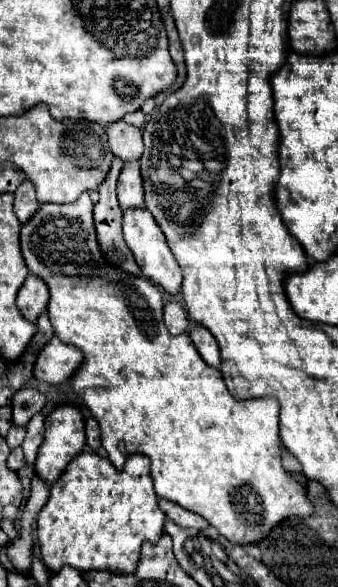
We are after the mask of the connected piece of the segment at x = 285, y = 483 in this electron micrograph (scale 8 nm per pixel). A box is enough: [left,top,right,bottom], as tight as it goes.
[21,192,313,544]

